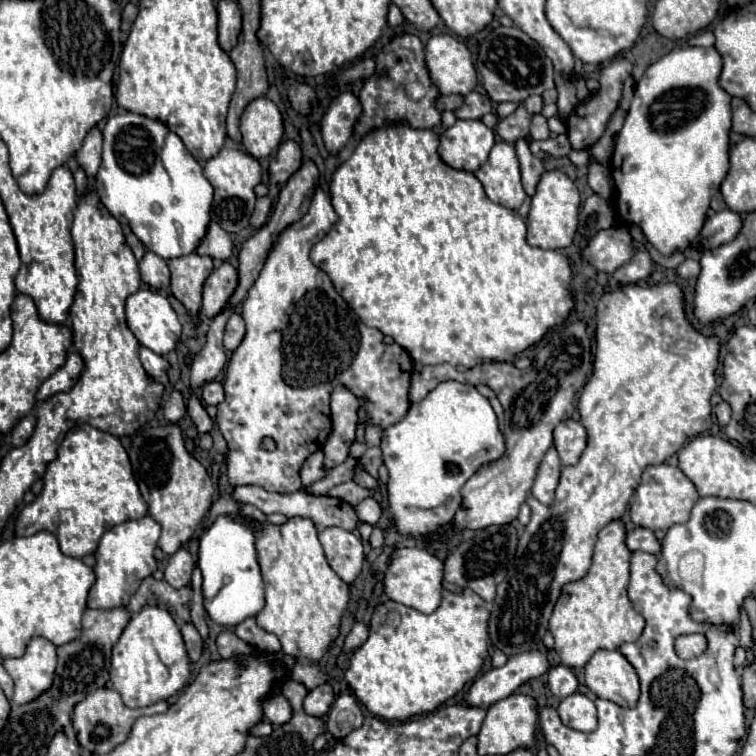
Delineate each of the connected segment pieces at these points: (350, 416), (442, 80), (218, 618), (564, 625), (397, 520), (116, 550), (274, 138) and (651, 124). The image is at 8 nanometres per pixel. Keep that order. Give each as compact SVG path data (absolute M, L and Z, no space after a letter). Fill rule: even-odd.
M336 386L332 390L332 432L324 444L324 466L330 470L348 458L350 444L354 442L354 430L358 422L358 398L346 388Z
M450 34L432 36L428 40L426 64L442 94L468 94L478 84L470 50Z
M218 516L202 534L198 550L198 566L202 570L204 608L212 622L234 628L250 616L256 616L264 606L264 582L256 560L252 524L240 524L236 518Z
M612 520L608 526L604 526L598 534L592 566L588 574L576 582L568 582L562 586L562 592L558 596L558 602L554 604L554 612L550 616L550 632L554 636L554 650L560 656L560 662L564 666L576 668L584 666L596 650L616 650L624 642L636 642L644 630L644 618L632 608L632 602L628 598L628 582L630 582L630 550L626 548L626 526L622 520Z
M448 380L422 402L412 404L408 416L384 432L382 454L390 470L390 514L398 532L424 536L440 532L452 520L462 502L460 488L482 462L498 460L504 454L504 438L490 402L474 386Z
M144 516L134 522L122 522L102 536L98 550L96 550L96 582L88 594L88 608L114 608L126 606L130 596L138 590L140 582L156 572L154 550L158 546L160 526L150 518Z
M268 98L252 100L240 120L242 148L256 160L268 158L282 138L282 116Z
M676 48L652 64L636 84L634 100L616 140L610 162L614 178L616 214L623 223L638 224L662 254L682 252L704 226L710 198L728 172L728 134L732 130L732 96L720 86L722 56L710 48Z

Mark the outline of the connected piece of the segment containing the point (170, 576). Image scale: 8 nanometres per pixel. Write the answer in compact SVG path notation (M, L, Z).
M178 550L176 554L172 554L168 558L168 564L164 568L164 578L170 586L174 588L182 588L186 584L190 584L190 574L194 568L194 560L190 556L188 550Z

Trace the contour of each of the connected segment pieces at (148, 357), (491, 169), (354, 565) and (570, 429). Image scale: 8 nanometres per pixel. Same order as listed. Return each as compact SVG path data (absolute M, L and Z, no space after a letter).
M140 348L140 362L142 362L142 366L144 366L144 370L146 370L146 374L150 376L150 378L160 378L160 376L164 376L166 372L168 372L168 368L170 368L170 364L162 358L162 356L158 356L158 354L154 354L152 350L148 350L148 348Z
M496 142L488 162L476 172L488 198L500 206L518 210L526 200L526 192L520 182L520 162L516 150L508 142Z
M326 528L320 532L320 544L326 552L332 570L346 584L352 584L358 578L364 560L360 538L342 528Z
M564 420L554 430L554 446L564 466L578 464L584 448L586 448L586 430L576 420Z

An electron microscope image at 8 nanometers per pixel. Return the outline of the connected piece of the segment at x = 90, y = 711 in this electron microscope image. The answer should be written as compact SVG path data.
M98 688L94 694L88 694L78 706L74 706L72 724L74 724L76 736L78 736L78 742L82 748L90 750L92 754L106 754L128 738L130 728L136 722L136 718L162 714L166 710L168 710L168 702L164 702L164 700L156 702L152 706L146 706L146 708L128 708L128 706L124 706L124 702L116 690Z

